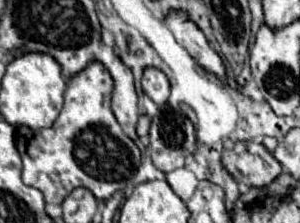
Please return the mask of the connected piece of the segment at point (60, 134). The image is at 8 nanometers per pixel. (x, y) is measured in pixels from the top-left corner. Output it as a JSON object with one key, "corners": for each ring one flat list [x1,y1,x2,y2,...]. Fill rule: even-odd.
{"corners":[[92,61,86,69,82,69,80,73,76,73,68,79,68,85,64,91,64,107,52,127,36,129,36,131,32,131,28,127,16,129,16,147,22,157,22,165,24,165,22,181,30,187,40,189,46,203,60,205,64,201,64,197,68,197,68,193,72,193,72,189,76,189,76,187,86,187,94,193,94,197,98,201,106,201,118,189,124,189,126,179,130,179,134,175,134,171,140,163,140,149,122,131,122,127,118,125,118,121,112,113,112,105,110,105,112,89,114,89,114,81,112,81,108,69,104,69,104,65,100,65,100,61]]}

